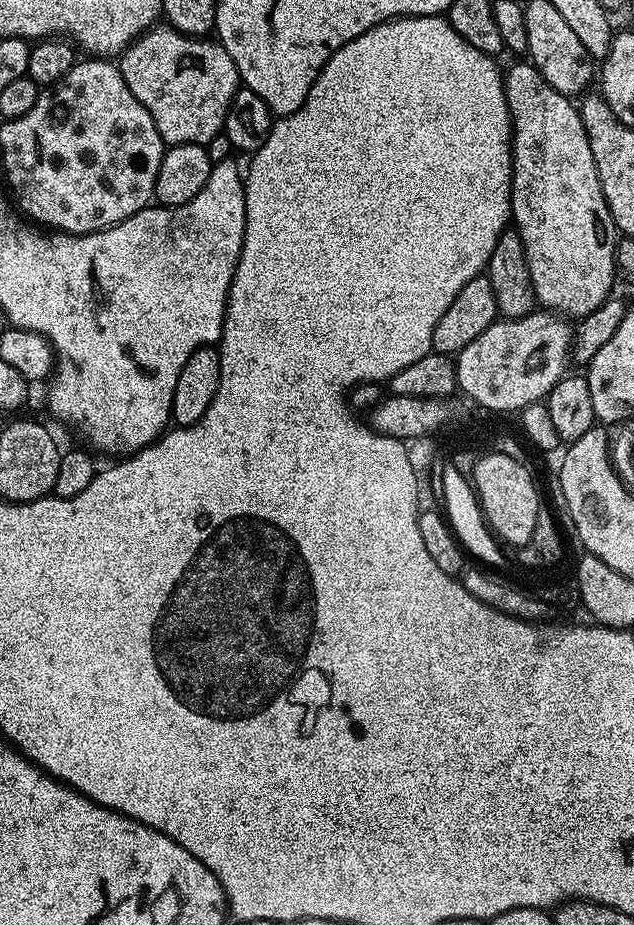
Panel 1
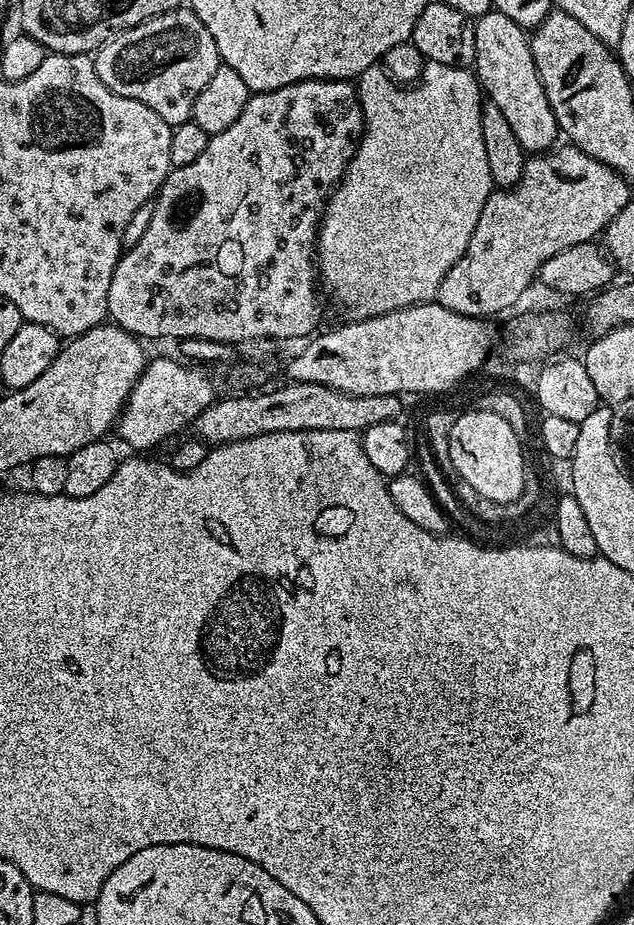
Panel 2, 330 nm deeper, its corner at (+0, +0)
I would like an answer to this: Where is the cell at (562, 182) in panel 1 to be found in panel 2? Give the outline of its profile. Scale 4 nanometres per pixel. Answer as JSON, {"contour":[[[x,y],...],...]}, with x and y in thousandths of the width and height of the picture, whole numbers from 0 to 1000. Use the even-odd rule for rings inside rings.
{"contour":[[[781,11],[748,22],[751,68],[748,77],[768,107],[804,131],[817,154],[828,165],[863,164],[885,146],[874,119],[868,119],[868,106],[855,97],[855,84],[849,84],[849,71],[842,71],[842,58],[834,36],[817,24],[798,19]]]}

